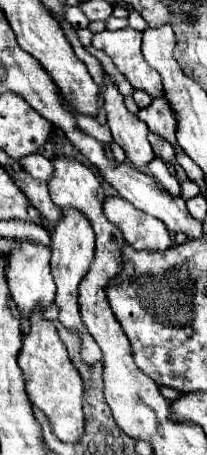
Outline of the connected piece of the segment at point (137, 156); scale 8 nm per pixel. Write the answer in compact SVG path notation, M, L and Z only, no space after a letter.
M105 79L105 83L107 89L103 91L105 95L103 109L107 111L113 140L121 146L127 159L135 167L147 167L155 159L155 153L147 139L149 129L133 113L127 111L127 107L123 105L123 95L115 89L115 85L109 79Z

